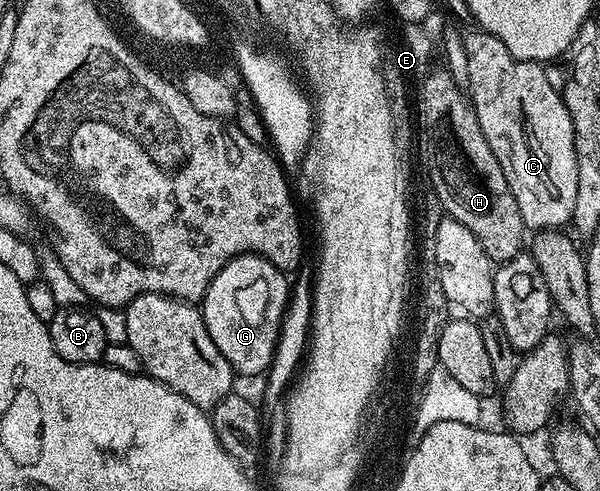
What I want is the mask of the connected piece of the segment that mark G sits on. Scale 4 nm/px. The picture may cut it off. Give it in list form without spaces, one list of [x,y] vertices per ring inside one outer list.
[[[236,256],[228,260],[210,282],[202,311],[206,330],[230,362],[233,373],[263,377],[271,366],[284,308],[288,304],[290,280],[261,256]]]

